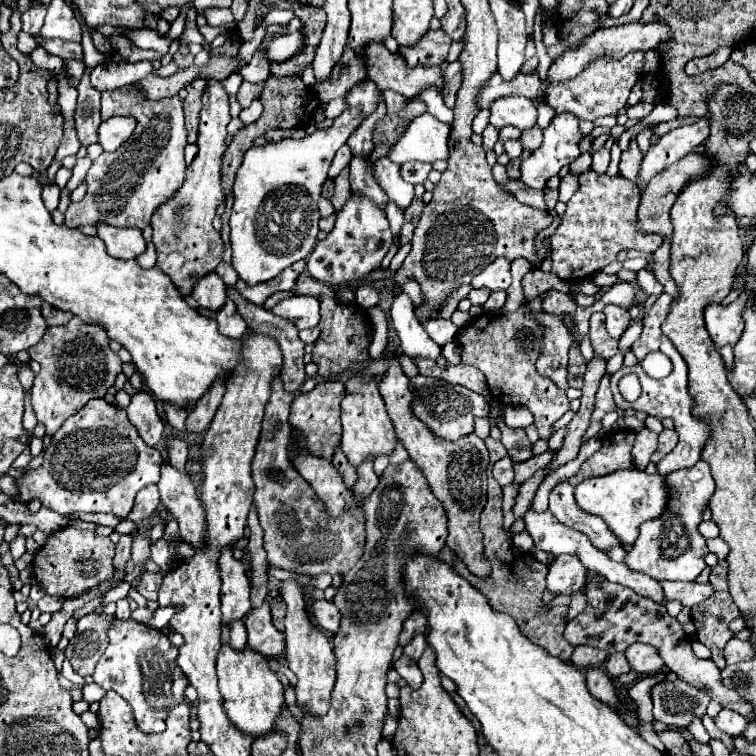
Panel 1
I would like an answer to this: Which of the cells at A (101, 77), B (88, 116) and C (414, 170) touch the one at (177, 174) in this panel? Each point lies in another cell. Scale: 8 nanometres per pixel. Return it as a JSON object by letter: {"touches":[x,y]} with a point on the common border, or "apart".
{"A":{"touches":[118,87]},"B":{"touches":[100,106]},"C":"apart"}

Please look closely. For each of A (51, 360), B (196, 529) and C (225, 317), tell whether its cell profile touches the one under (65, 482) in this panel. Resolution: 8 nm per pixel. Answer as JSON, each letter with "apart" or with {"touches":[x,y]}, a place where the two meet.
{"A":{"touches":[77,411]},"B":{"touches":[160,471]},"C":"apart"}

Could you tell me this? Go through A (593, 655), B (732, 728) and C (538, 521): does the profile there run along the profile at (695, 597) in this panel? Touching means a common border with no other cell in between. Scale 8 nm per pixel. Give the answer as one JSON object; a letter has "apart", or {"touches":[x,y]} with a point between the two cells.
{"A":"apart","B":"apart","C":{"touches":[662,591]}}

